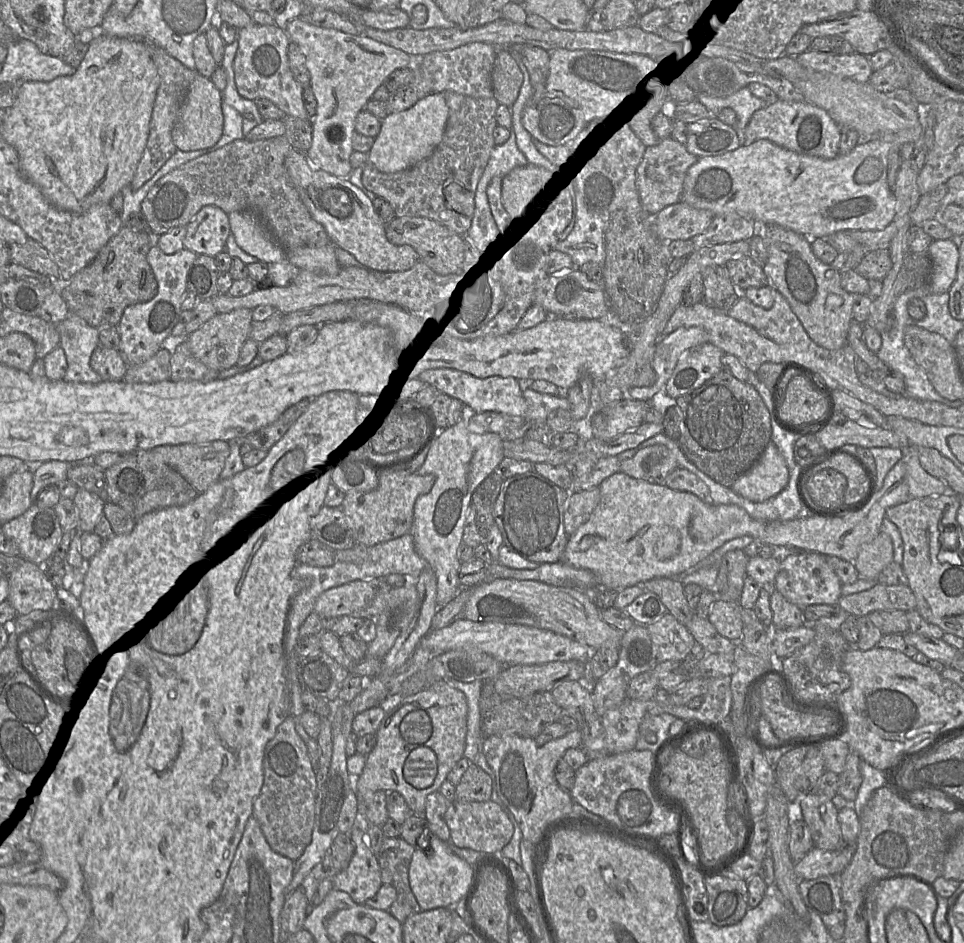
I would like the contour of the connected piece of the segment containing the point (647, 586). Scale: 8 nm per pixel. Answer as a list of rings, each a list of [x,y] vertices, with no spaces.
[[[653,578],[642,584],[644,590],[658,595],[667,608],[681,624],[685,625],[692,619],[695,609],[691,608],[684,593],[684,585],[678,578]]]

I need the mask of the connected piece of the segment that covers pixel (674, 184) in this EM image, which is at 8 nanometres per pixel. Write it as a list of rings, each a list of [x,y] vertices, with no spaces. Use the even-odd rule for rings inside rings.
[[[672,136],[660,140],[655,146],[646,148],[637,170],[636,187],[642,208],[647,215],[655,217],[665,207],[682,200],[686,172],[698,159],[684,144]]]

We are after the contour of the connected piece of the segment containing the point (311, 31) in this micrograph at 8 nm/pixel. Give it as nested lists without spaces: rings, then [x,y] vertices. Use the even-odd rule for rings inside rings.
[[[300,18],[291,20],[285,32],[306,57],[310,88],[317,102],[316,114],[310,117],[312,144],[305,153],[307,160],[315,169],[348,179],[352,170],[350,155],[358,113],[365,109],[374,91],[393,71],[400,68],[411,70],[414,57],[364,35],[315,26]]]

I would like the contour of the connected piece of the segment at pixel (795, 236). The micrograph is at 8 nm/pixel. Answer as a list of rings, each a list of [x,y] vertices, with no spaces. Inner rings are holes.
[[[759,224],[757,234],[762,238],[768,254],[763,270],[769,285],[786,298],[816,344],[829,350],[842,348],[848,343],[853,306],[862,295],[842,288],[842,273],[814,255],[810,238],[776,224]]]

